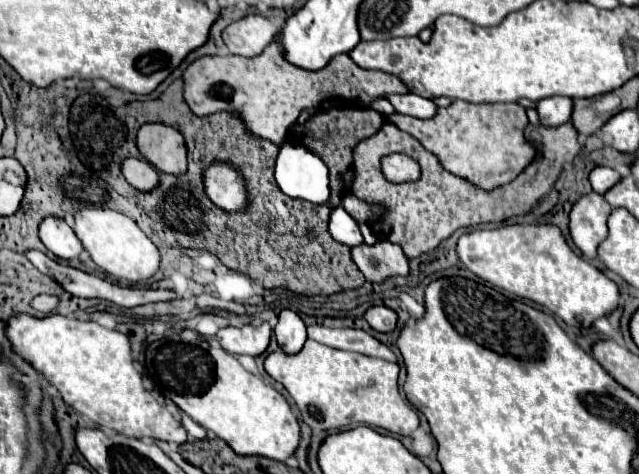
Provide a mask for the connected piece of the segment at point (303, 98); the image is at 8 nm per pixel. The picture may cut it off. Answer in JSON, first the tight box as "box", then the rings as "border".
{"box":[181,42,409,144],"border":[[[271,42],[265,48],[265,52],[261,52],[259,56],[253,56],[253,58],[245,58],[245,56],[203,56],[203,58],[197,58],[195,62],[191,62],[187,66],[187,70],[183,72],[181,78],[183,78],[183,96],[185,96],[185,102],[189,104],[193,114],[215,114],[215,112],[237,114],[237,116],[241,116],[241,122],[245,124],[247,132],[253,138],[269,140],[273,144],[281,144],[285,140],[289,126],[297,120],[297,116],[303,110],[317,108],[317,103],[329,102],[321,104],[322,109],[337,106],[369,108],[369,104],[377,98],[387,98],[387,94],[406,94],[409,92],[397,76],[385,74],[379,70],[359,68],[353,60],[349,60],[347,54],[335,56],[325,68],[321,68],[317,72],[297,68],[283,58],[281,46],[277,42]]]}

